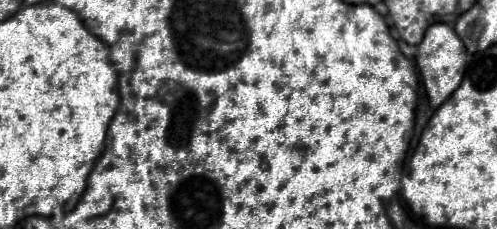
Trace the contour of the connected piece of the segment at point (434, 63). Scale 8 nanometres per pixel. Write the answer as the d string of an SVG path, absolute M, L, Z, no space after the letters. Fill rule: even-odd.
M436 23L426 29L426 35L424 35L422 43L418 45L416 65L422 73L430 105L436 109L458 89L458 85L464 77L464 69L466 69L466 49L464 49L464 43L460 41L460 37L456 35L452 25ZM460 69L462 69L462 77L460 77Z

